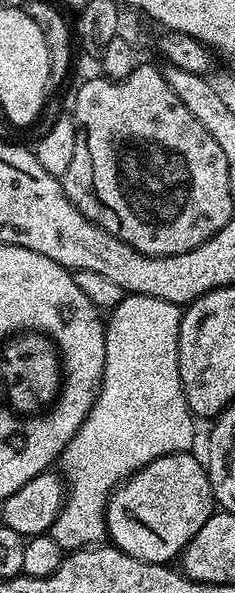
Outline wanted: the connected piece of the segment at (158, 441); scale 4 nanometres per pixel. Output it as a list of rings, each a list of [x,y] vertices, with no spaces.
[[[139,293],[123,296],[119,304],[109,310],[110,321],[108,317],[105,322],[102,386],[98,389],[90,413],[76,431],[76,435],[72,435],[72,439],[64,447],[60,458],[60,473],[68,486],[68,492],[65,494],[60,515],[54,520],[52,535],[64,551],[83,548],[86,505],[105,506],[110,494],[133,473],[139,473],[145,465],[164,455],[185,453],[191,448],[190,437],[186,434],[188,410],[180,383],[178,362],[178,336],[183,312],[183,306],[168,303],[168,299],[156,299],[152,295]]]

